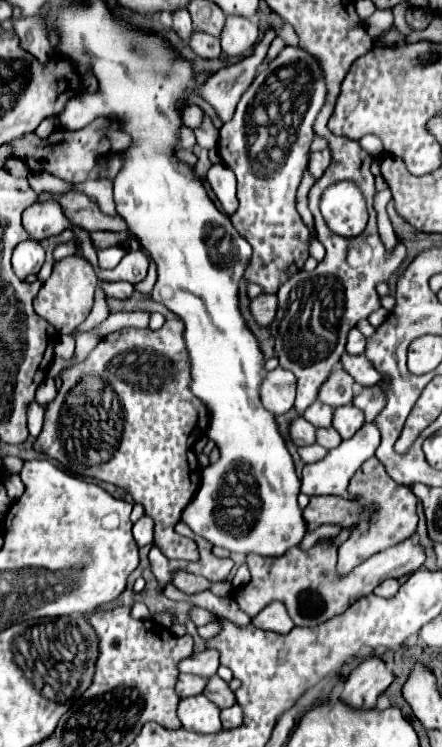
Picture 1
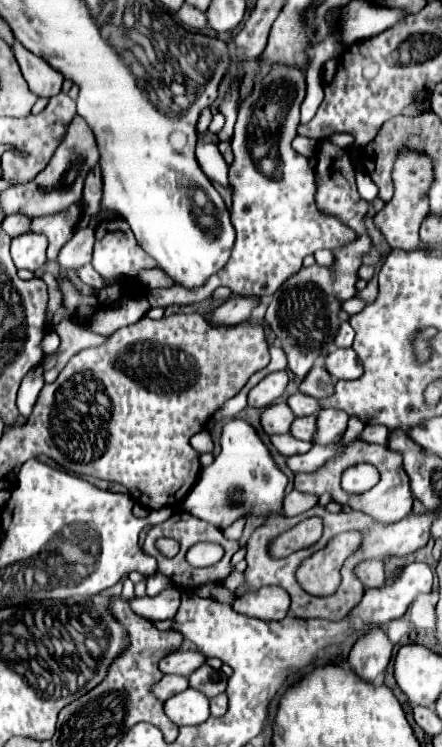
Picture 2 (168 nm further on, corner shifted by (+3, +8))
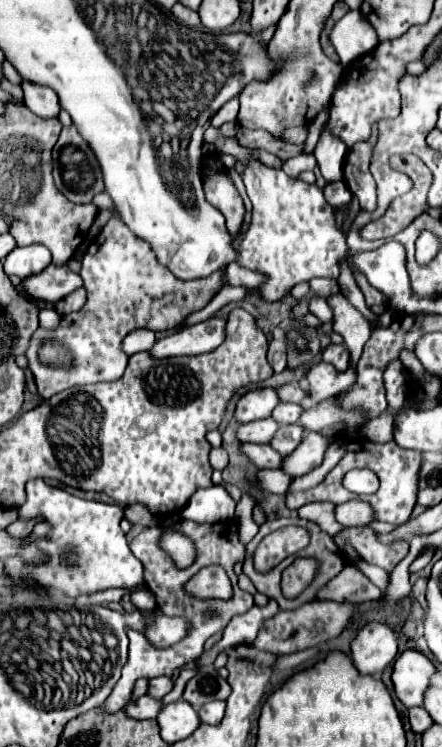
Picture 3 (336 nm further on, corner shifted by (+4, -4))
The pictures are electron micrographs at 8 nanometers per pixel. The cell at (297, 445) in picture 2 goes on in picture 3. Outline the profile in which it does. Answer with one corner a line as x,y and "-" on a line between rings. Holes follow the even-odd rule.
242,444
242,452
258,466
258,468
282,468
284,456
274,452
270,444

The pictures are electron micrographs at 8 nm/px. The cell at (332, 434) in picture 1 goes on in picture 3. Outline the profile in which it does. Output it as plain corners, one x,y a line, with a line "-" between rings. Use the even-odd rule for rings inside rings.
300,424
280,426
280,430
270,440
270,446
274,450
278,450
282,456
288,456
290,452
294,452
298,448
298,444
302,442
302,436
304,436
304,428

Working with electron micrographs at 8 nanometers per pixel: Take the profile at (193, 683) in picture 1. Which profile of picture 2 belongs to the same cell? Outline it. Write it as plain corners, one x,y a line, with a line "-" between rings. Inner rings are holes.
163,676
159,680
159,684
153,684
151,692
157,700
165,702
167,698
171,698
171,696
175,696
175,694
187,690
187,688
189,688
187,678
183,678
183,676

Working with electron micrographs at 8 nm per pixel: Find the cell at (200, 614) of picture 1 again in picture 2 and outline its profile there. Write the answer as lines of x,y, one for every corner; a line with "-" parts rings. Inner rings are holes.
167,588
161,594
149,598
131,598
127,600
127,604
131,606
131,610
147,620
169,620
175,616
175,610
179,608
179,590
177,588

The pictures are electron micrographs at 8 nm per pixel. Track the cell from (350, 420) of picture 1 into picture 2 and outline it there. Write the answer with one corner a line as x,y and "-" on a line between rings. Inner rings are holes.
321,410
317,416
317,430
313,436
313,444
333,444
337,442
345,428
349,416
339,410

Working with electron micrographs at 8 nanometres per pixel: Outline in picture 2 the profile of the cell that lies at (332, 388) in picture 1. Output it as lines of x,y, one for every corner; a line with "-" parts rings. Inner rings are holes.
323,356
316,360
309,374
303,378
303,382
299,384
299,392
313,396
317,400
327,398
333,392
333,382
331,382
331,376
327,376

